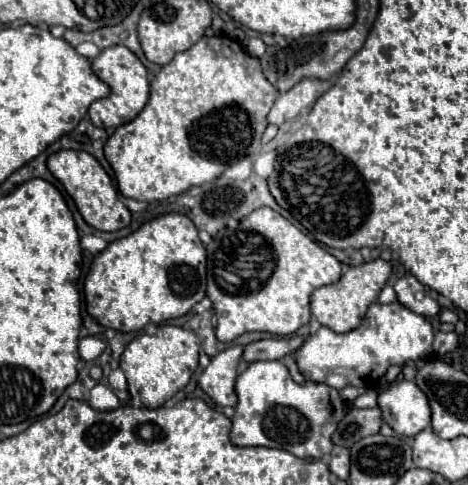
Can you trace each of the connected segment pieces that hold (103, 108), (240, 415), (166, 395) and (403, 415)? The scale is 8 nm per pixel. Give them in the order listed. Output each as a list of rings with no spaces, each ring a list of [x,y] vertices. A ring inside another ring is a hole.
[[[113,45],[113,47],[103,49],[99,53],[99,57],[95,57],[91,61],[91,65],[93,65],[95,75],[111,87],[111,95],[109,97],[91,103],[91,107],[89,107],[89,119],[95,123],[95,127],[115,129],[115,127],[125,125],[131,119],[135,119],[141,113],[141,109],[145,107],[147,99],[149,99],[147,67],[123,45]]]
[[[255,361],[243,371],[237,379],[235,385],[239,403],[235,405],[235,415],[231,417],[233,429],[231,429],[231,441],[239,447],[249,447],[249,445],[263,445],[263,447],[277,447],[285,449],[297,457],[313,457],[321,459],[323,455],[331,453],[333,443],[331,435],[337,429],[337,423],[345,415],[345,401],[339,397],[339,391],[325,385],[325,383],[315,383],[315,381],[305,381],[303,385],[295,383],[289,375],[289,369],[281,361]]]
[[[157,325],[155,333],[135,337],[121,355],[121,369],[127,377],[127,391],[145,407],[161,407],[179,389],[183,389],[199,367],[199,337],[177,325]]]
[[[413,381],[393,383],[387,391],[379,393],[379,407],[387,425],[399,435],[413,437],[431,425],[429,399]]]

